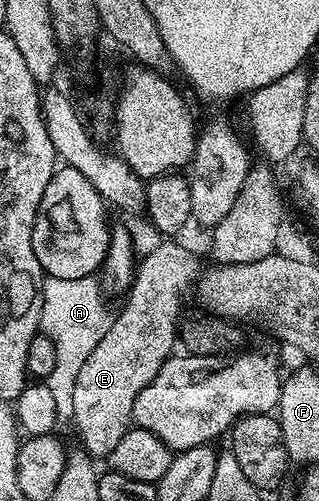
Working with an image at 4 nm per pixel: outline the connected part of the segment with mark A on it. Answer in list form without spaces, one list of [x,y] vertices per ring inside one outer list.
[[[47,276],[42,285],[41,319],[39,330],[52,339],[56,347],[56,364],[51,375],[44,379],[55,399],[56,427],[73,424],[73,390],[76,378],[86,363],[86,358],[98,346],[114,321],[113,310],[109,310],[101,282],[95,277],[52,277]]]

